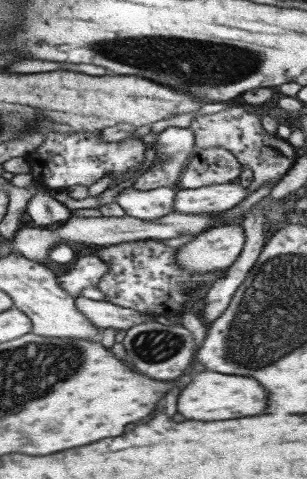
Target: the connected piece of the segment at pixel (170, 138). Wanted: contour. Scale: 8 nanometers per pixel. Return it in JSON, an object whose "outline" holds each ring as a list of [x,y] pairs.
{"outline":[[[168,127],[160,132],[157,141],[150,146],[150,158],[147,160],[146,169],[149,171],[144,173],[135,181],[133,187],[138,191],[148,191],[164,186],[177,186],[181,173],[192,158],[195,146],[194,131],[191,127]]]}

